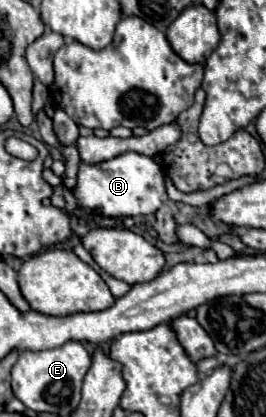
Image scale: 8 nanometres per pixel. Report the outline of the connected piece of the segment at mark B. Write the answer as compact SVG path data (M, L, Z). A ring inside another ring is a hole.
M126 152L112 160L100 164L80 164L78 184L74 190L80 206L96 210L104 216L146 216L154 214L162 206L162 196L166 194L162 168L154 162L154 158Z

